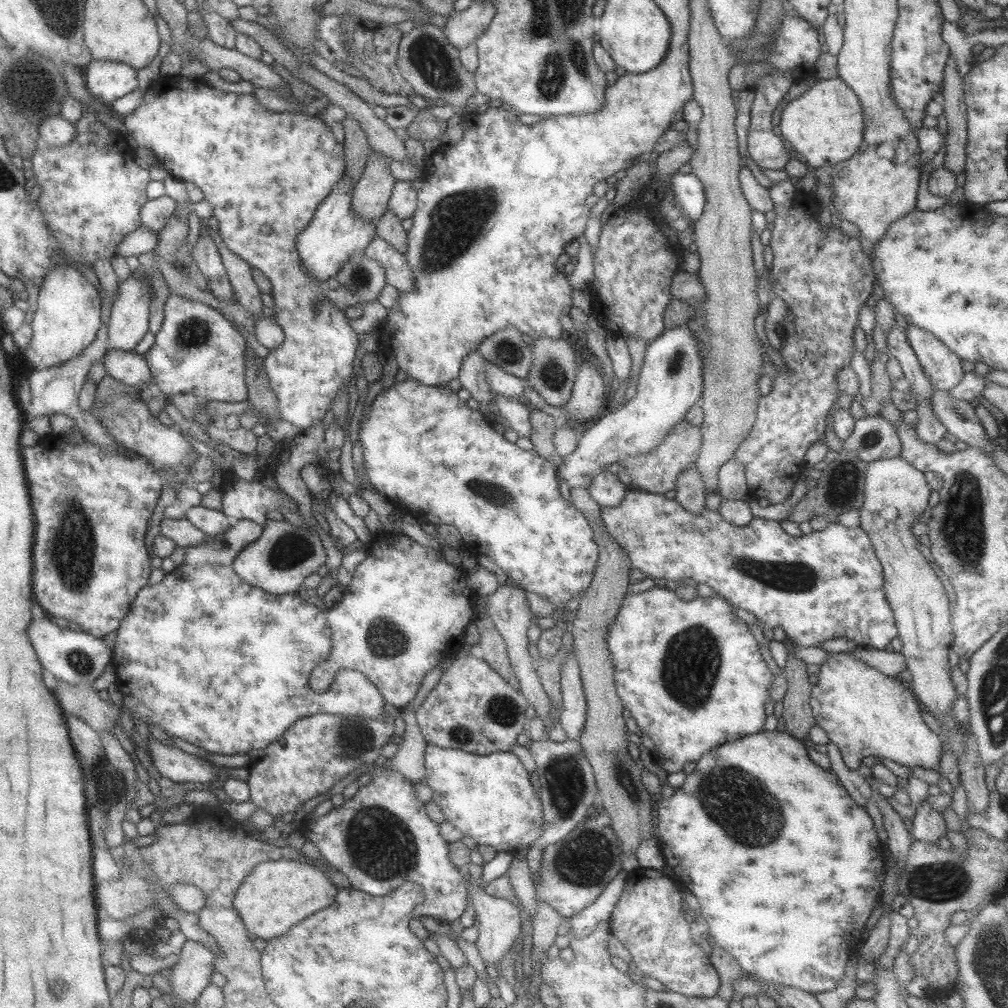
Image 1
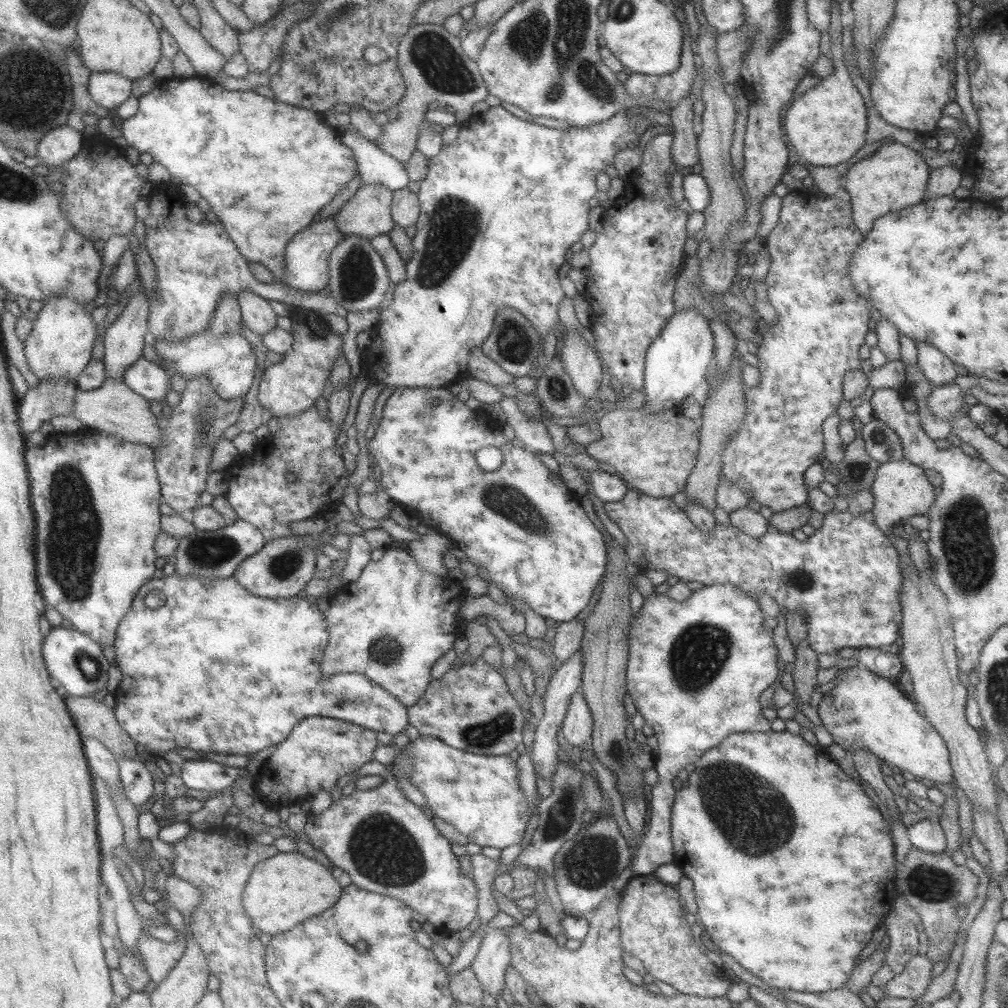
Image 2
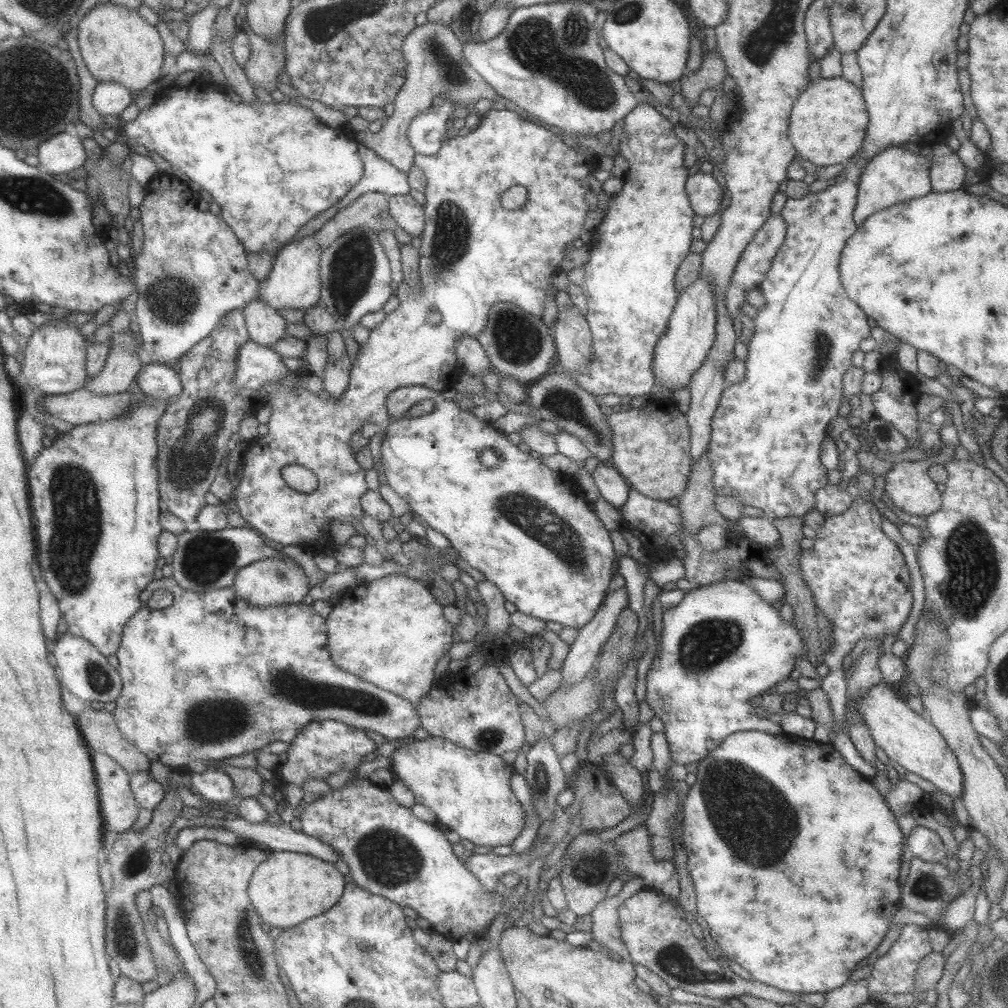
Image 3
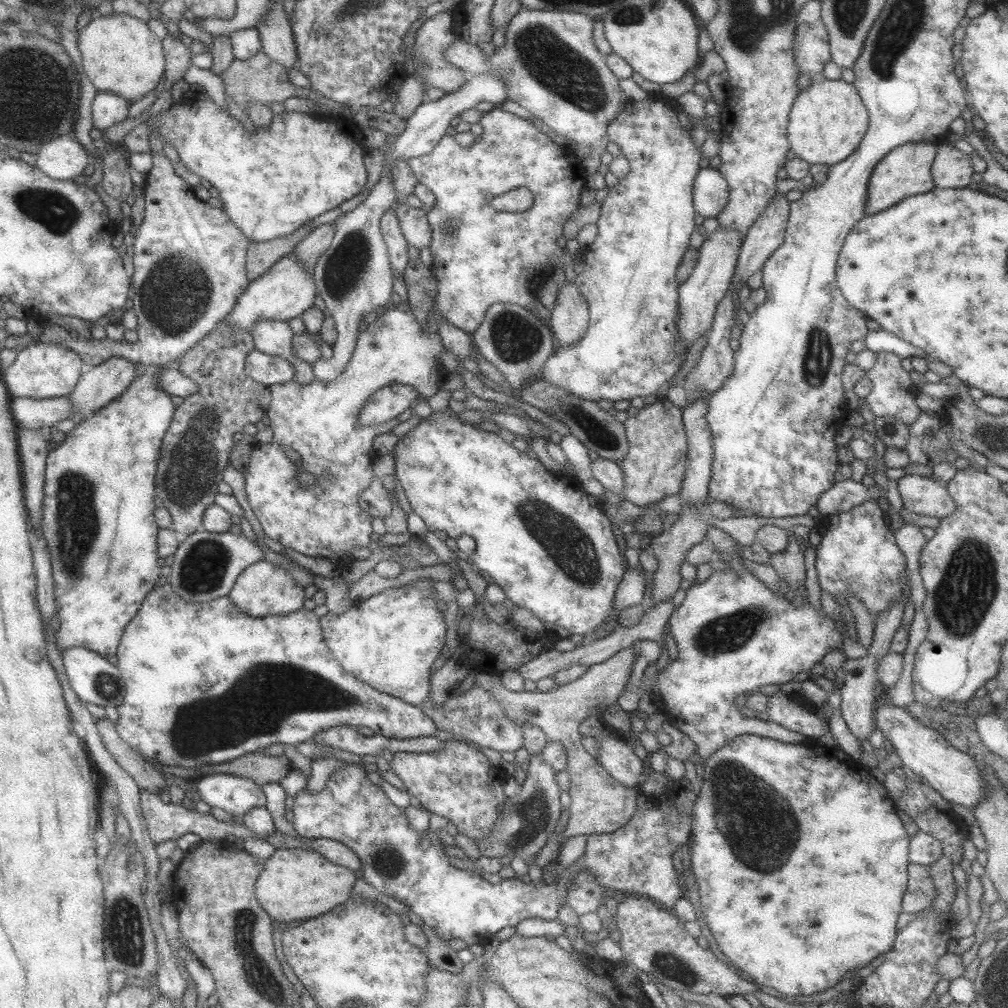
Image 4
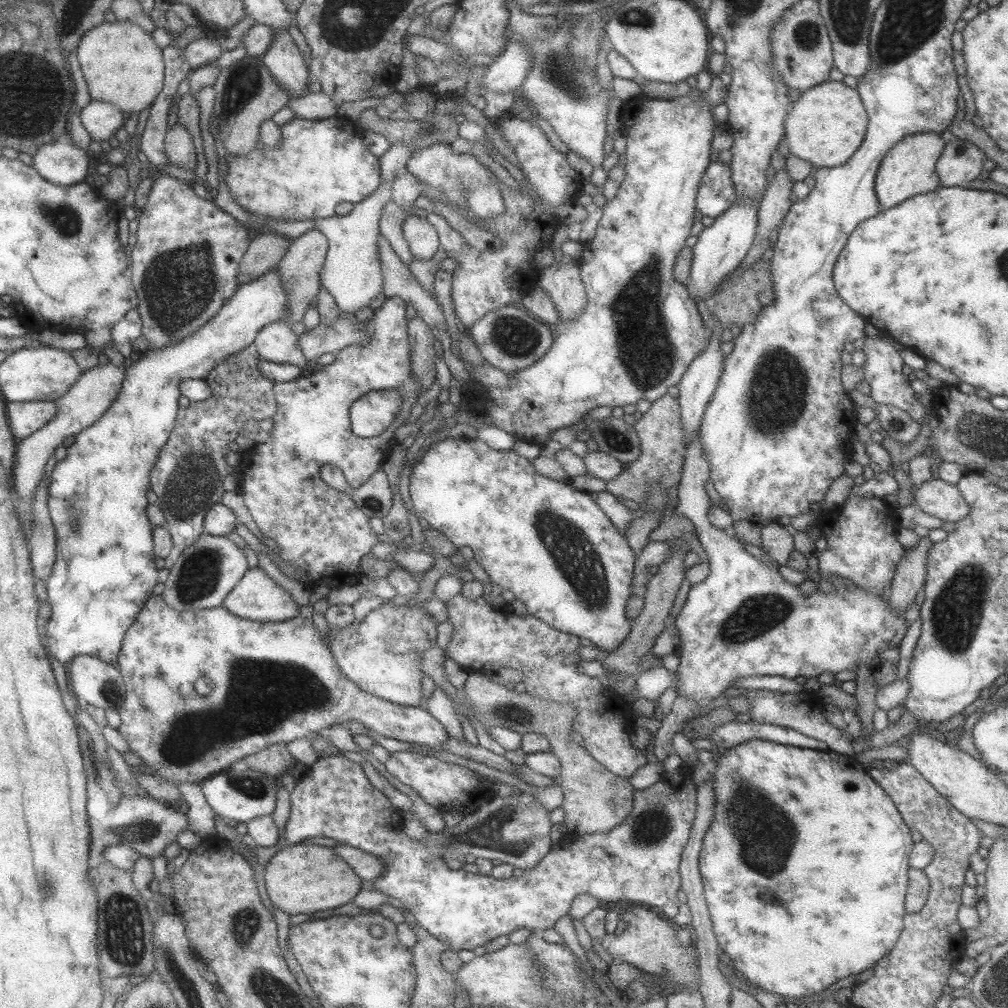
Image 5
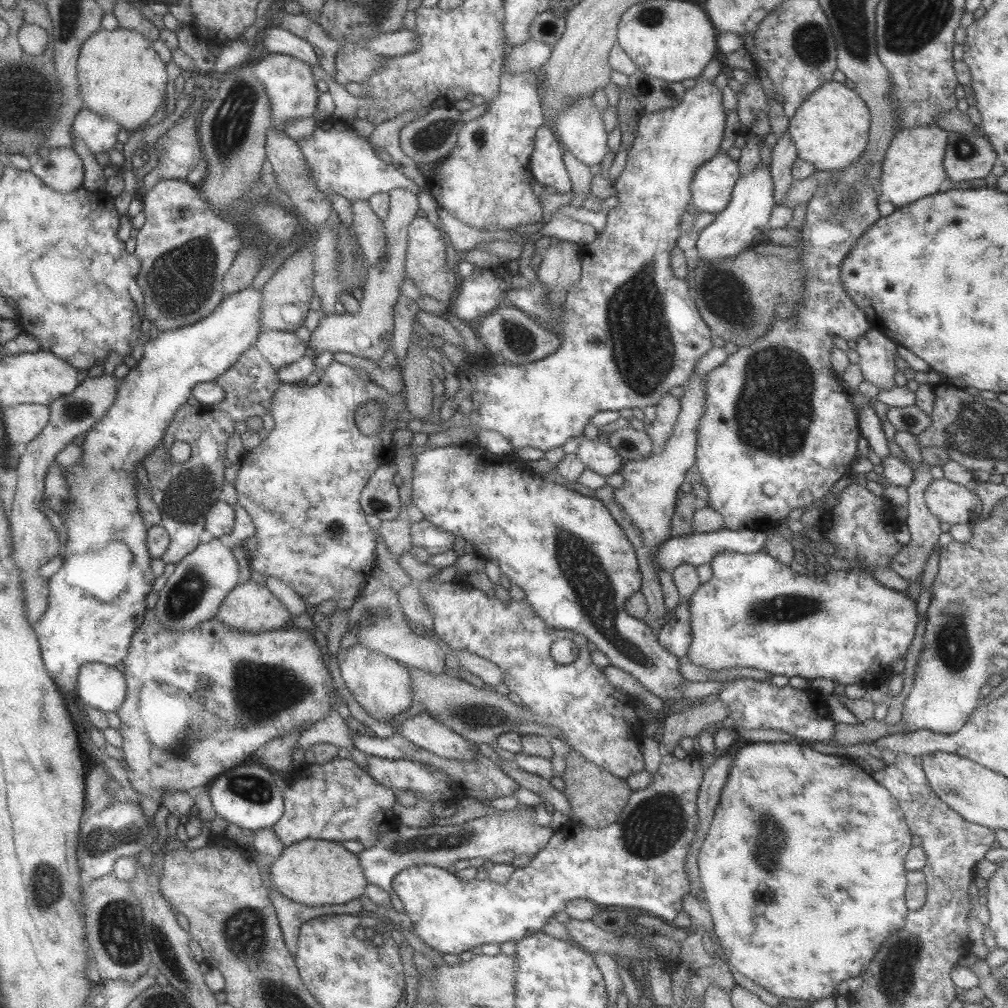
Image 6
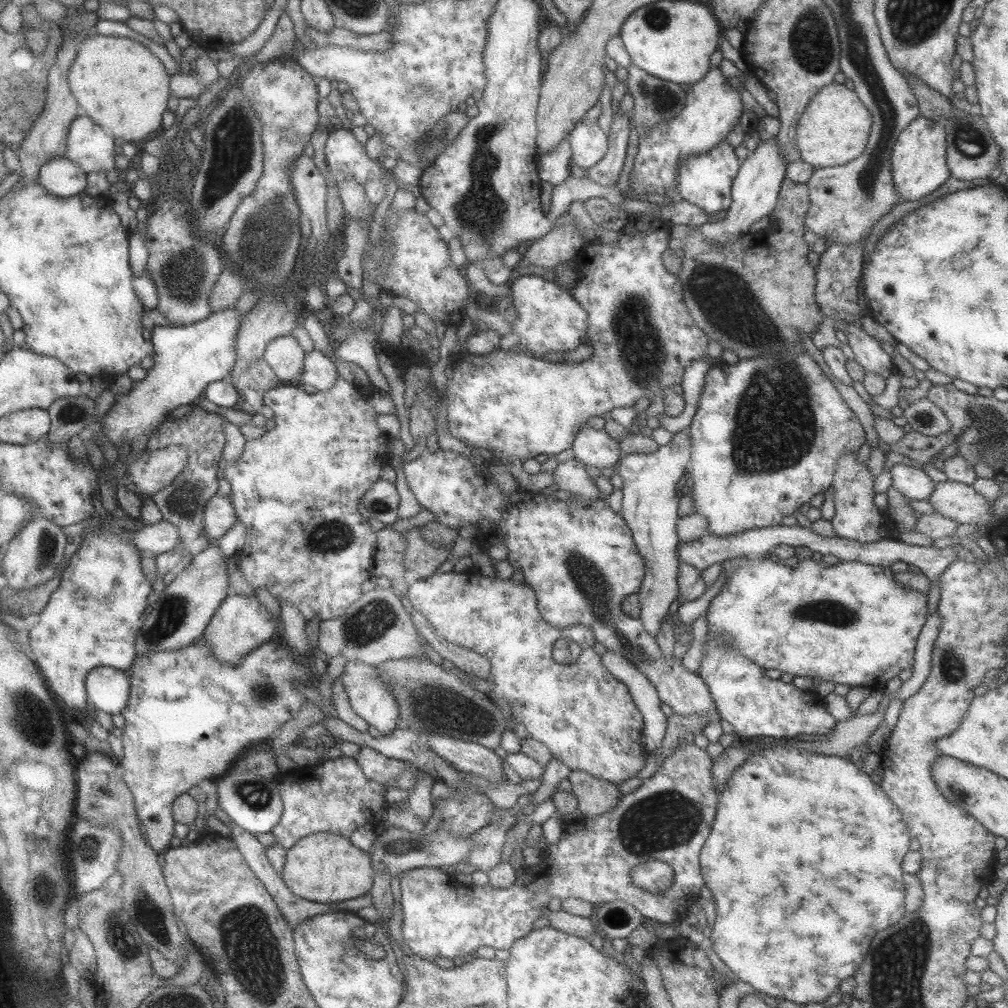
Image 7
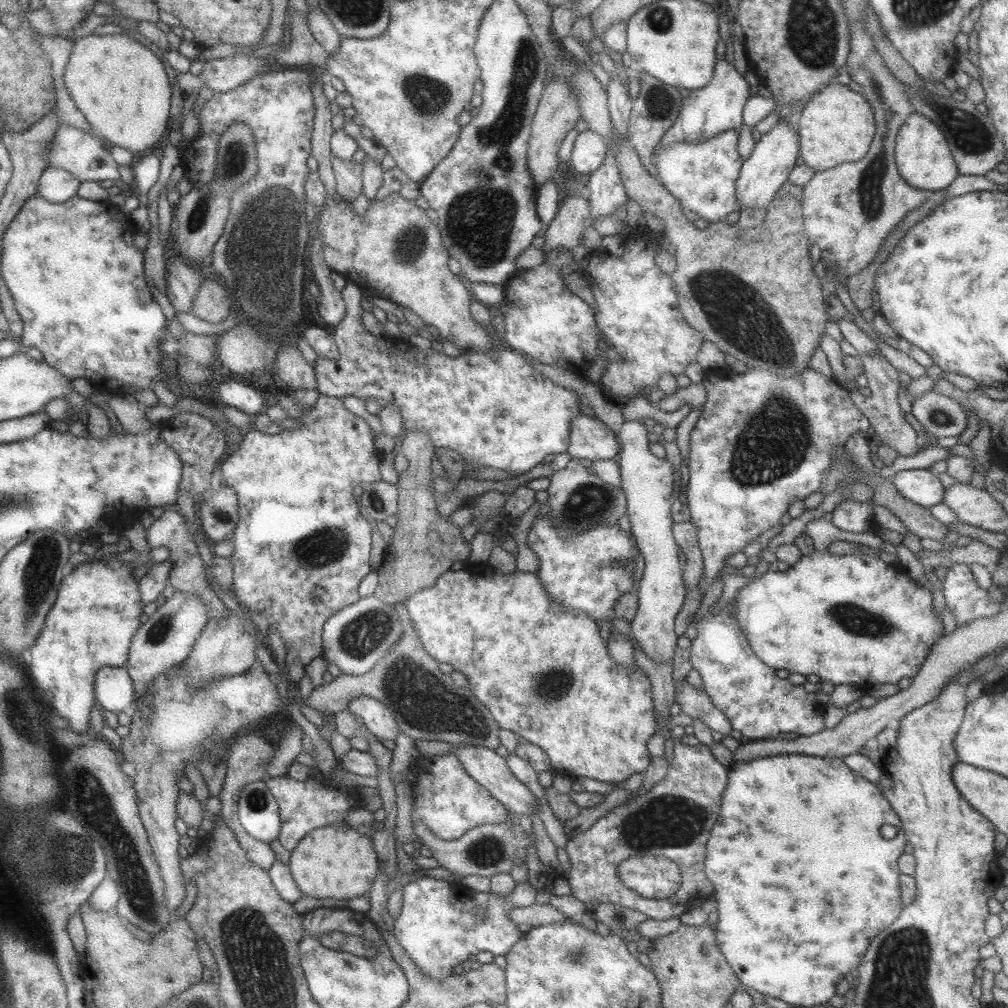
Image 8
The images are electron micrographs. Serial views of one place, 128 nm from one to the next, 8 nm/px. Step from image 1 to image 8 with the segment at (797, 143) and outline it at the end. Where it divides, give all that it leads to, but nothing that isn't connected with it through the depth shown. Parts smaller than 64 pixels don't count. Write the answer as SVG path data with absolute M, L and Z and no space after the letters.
M835 81L811 96L800 112L798 125L800 156L814 172L863 158L875 134L873 111L865 97Z

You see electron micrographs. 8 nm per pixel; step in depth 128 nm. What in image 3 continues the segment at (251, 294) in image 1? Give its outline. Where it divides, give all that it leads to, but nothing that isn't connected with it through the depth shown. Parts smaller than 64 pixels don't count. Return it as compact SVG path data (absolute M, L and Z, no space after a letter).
M253 300L247 302L241 312L248 338L252 342L271 348L276 341L286 336L286 321L271 306Z

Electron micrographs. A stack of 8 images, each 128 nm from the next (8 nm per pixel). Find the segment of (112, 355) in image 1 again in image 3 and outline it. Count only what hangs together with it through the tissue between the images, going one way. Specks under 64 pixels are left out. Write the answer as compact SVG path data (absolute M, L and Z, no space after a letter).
M145 364L136 374L135 382L147 397L166 400L181 390L179 375L164 364Z

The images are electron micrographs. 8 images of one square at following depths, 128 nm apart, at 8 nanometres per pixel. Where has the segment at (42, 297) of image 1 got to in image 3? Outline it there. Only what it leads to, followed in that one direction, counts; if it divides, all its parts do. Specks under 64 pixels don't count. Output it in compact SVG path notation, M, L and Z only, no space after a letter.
M49 320L28 337L22 349L19 376L12 379L13 385L19 392L31 390L35 394L41 392L46 395L65 394L84 386L86 379L85 347L87 340L83 340L77 329L80 327L67 325L66 320Z

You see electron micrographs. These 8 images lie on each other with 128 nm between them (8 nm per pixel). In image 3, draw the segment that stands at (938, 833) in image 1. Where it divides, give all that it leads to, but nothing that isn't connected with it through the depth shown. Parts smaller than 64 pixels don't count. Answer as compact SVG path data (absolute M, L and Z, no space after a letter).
M915 826L907 838L907 846L913 857L925 861L944 862L947 854L939 835L925 826Z

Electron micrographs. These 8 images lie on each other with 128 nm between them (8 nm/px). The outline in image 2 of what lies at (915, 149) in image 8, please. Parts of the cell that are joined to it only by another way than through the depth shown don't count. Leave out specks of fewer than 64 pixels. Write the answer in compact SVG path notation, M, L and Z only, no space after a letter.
M894 140L881 142L871 156L854 162L843 175L845 183L841 186L849 196L854 226L865 236L877 218L921 203L927 196L930 169L921 153Z

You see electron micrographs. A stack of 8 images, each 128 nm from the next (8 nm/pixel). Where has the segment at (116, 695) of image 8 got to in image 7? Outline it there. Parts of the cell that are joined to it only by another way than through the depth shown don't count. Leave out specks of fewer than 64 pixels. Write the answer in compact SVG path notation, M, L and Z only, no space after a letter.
M110 666L92 668L85 678L84 691L97 710L109 715L121 713L128 702L130 681L120 669Z

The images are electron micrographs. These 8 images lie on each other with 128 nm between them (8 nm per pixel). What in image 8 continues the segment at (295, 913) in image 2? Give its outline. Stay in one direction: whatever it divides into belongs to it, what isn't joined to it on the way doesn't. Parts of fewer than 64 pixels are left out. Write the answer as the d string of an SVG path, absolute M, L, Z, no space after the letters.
M348 825L325 826L308 832L290 852L288 869L297 890L313 898L347 900L367 893L377 873L371 839Z

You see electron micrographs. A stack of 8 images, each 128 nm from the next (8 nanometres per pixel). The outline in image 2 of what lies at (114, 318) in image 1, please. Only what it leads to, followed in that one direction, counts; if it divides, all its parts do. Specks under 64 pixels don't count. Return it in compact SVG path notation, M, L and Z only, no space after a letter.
M140 287L130 295L126 305L120 314L109 324L104 331L102 341L104 343L104 369L109 378L117 378L121 380L123 372L142 357L141 350L144 347L144 336L148 332L147 317L149 314L149 304L146 300L146 295Z

